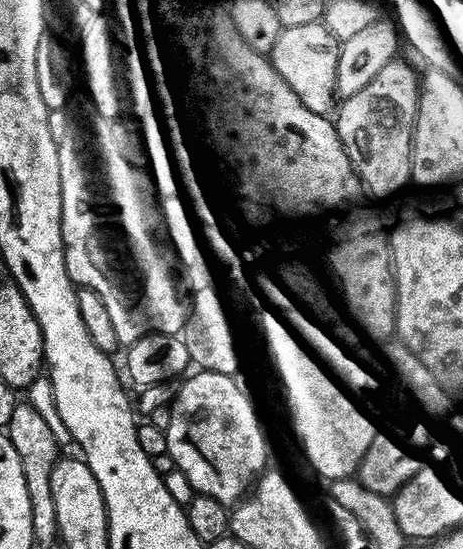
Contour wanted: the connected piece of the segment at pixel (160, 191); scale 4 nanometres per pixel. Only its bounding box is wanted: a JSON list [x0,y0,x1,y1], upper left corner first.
[58,111,192,347]

